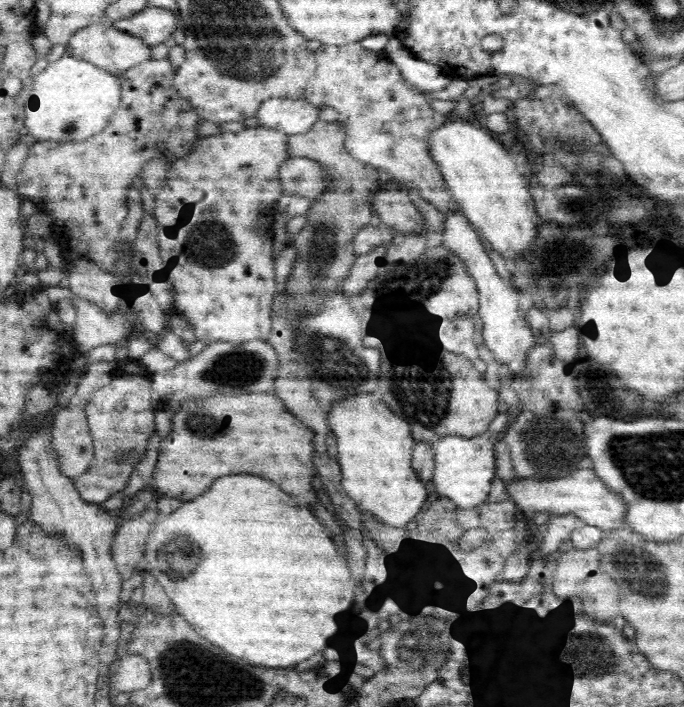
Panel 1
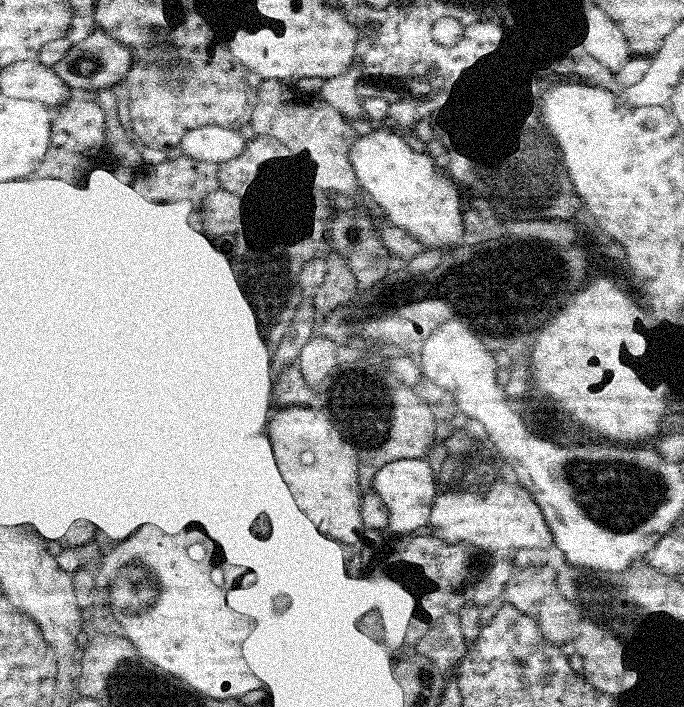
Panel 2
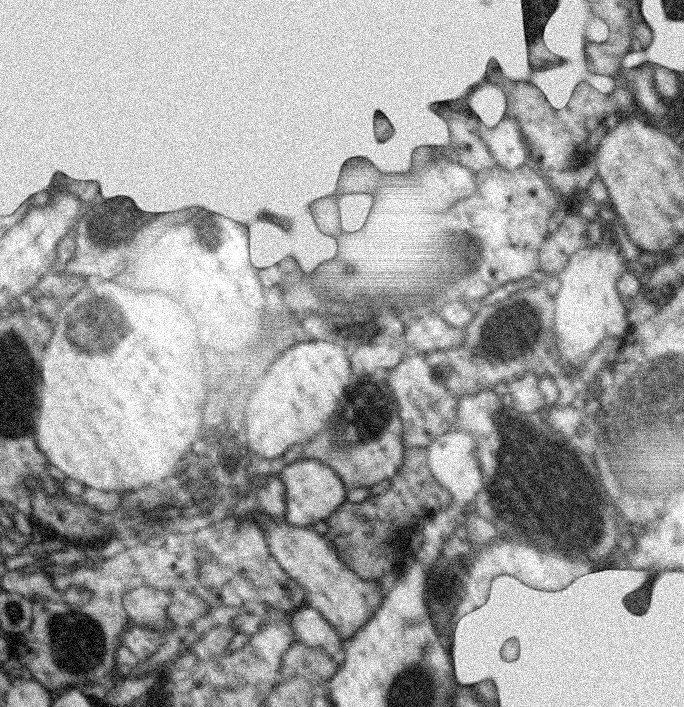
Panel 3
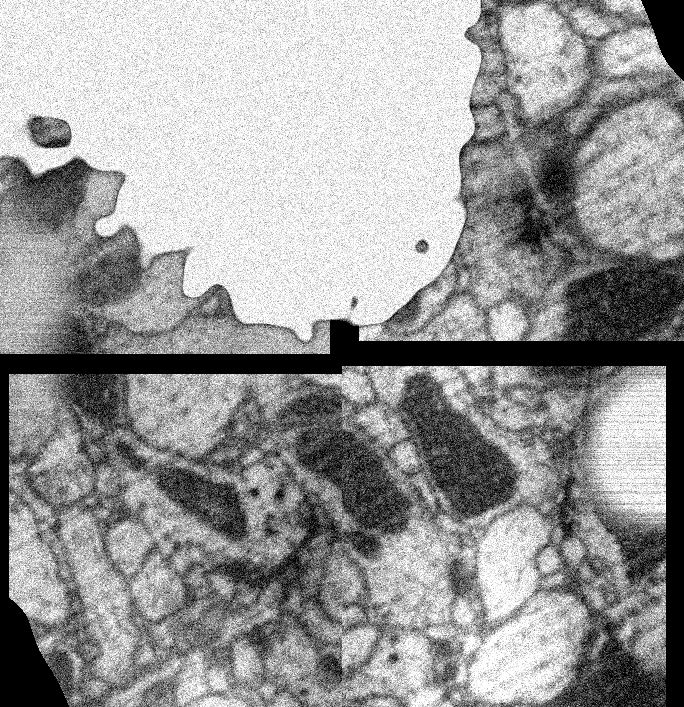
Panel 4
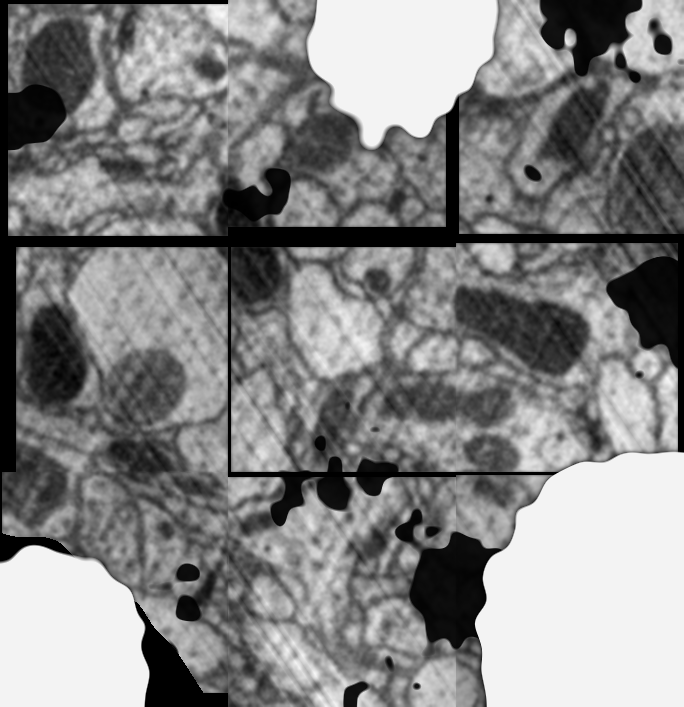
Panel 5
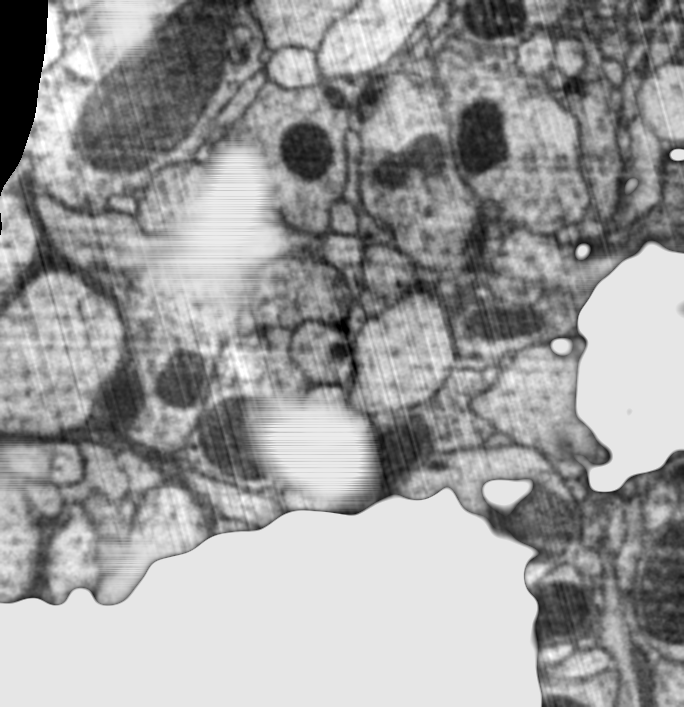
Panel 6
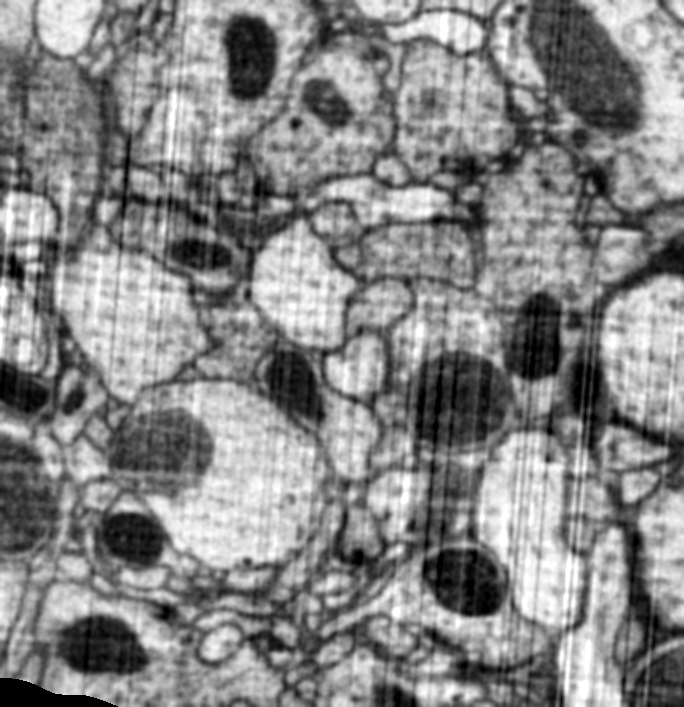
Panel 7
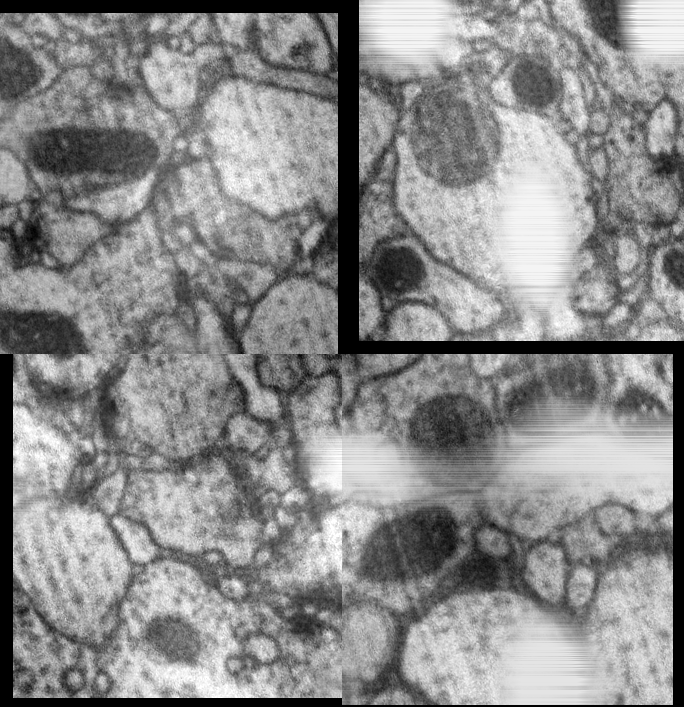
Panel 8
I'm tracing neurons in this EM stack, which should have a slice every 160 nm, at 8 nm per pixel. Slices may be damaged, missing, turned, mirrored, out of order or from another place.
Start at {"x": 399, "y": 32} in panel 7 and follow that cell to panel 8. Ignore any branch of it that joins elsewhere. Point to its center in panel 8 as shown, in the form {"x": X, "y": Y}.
{"x": 139, "y": 542}

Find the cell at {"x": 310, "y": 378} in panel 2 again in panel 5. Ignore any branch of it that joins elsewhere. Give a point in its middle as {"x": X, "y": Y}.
{"x": 404, "y": 336}

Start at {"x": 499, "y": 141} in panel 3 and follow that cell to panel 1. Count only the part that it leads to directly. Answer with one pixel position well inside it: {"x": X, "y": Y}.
{"x": 289, "y": 116}

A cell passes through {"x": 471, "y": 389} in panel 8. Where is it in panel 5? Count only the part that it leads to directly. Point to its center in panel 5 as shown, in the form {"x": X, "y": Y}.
{"x": 323, "y": 143}

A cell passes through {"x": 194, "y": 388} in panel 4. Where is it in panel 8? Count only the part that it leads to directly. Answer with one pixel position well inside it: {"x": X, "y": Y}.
{"x": 280, "y": 150}

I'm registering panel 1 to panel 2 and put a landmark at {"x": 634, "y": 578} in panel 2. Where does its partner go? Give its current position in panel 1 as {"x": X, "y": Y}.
{"x": 679, "y": 554}

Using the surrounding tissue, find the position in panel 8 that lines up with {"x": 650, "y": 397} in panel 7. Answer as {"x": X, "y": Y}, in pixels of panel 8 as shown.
{"x": 506, "y": 630}

